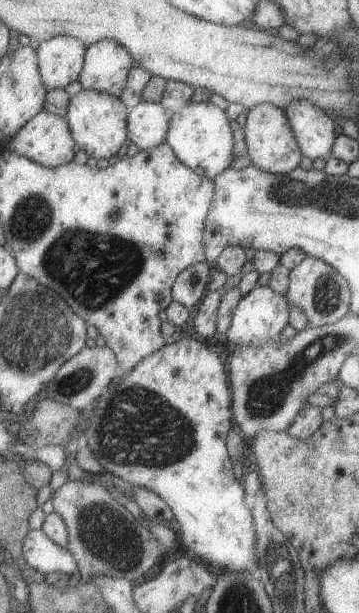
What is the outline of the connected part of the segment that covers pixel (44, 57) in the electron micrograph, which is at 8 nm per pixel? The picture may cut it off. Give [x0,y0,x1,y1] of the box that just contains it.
[37,35,88,90]

